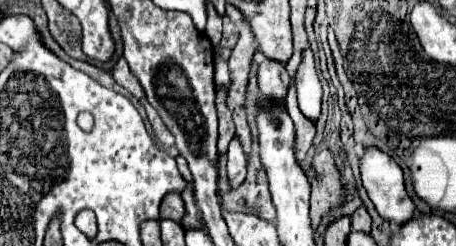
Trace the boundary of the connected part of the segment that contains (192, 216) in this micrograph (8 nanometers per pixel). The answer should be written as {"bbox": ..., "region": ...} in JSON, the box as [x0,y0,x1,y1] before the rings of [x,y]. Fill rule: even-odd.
{"bbox":[181,187,201,229],"region":[[[187,187],[185,193],[181,193],[181,199],[185,203],[185,215],[181,219],[181,225],[185,229],[201,229],[201,219],[199,219],[197,205],[195,205],[195,199],[193,199],[193,189]]]}

